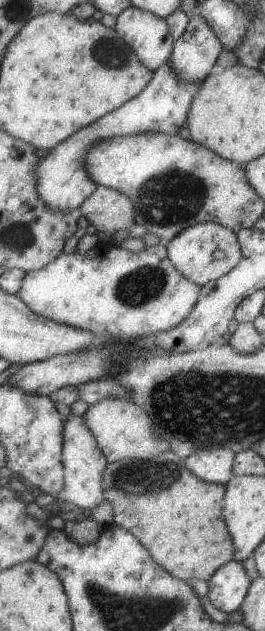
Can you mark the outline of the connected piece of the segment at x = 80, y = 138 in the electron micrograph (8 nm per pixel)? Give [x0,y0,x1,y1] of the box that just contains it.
[37,58,202,213]

